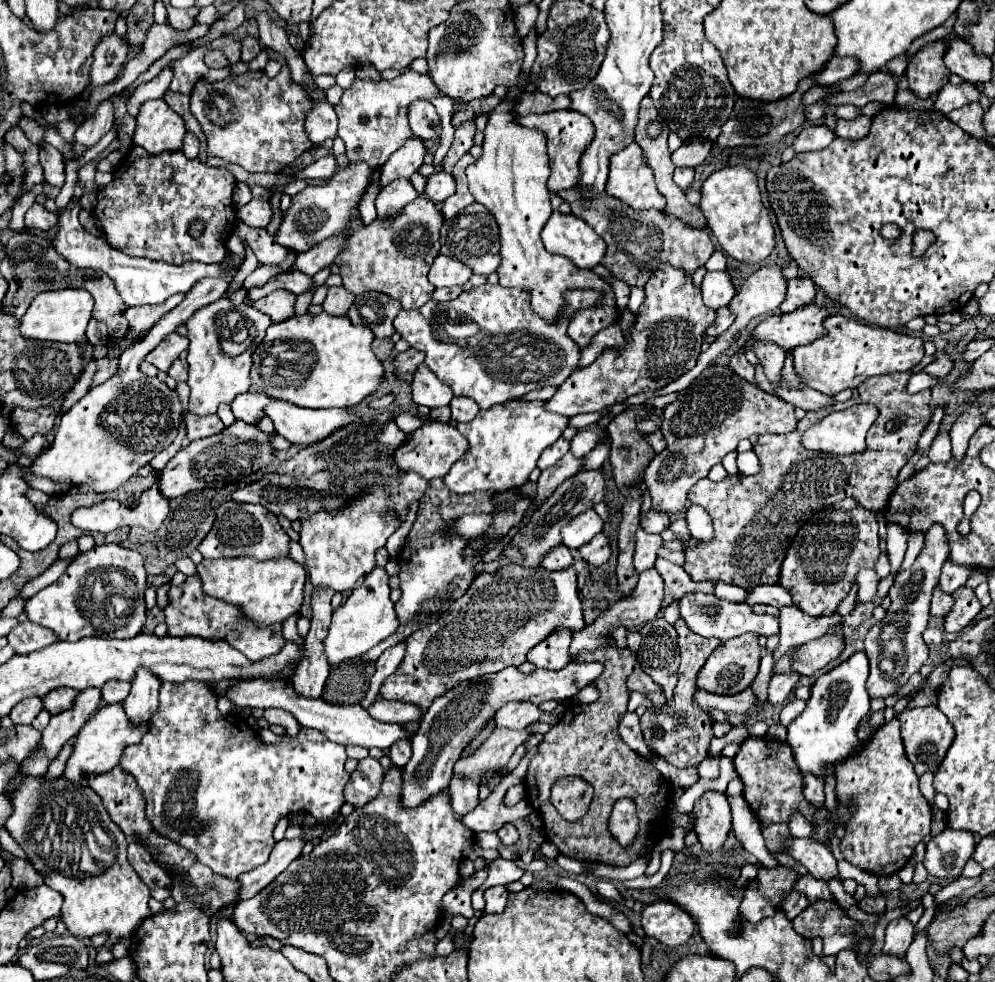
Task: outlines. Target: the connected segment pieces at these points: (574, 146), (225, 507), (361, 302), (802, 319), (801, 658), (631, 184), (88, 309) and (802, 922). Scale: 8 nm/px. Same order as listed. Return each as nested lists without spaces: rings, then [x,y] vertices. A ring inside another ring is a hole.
[[[554,110],[546,114],[530,114],[518,120],[520,124],[528,128],[542,130],[548,138],[548,156],[550,156],[550,178],[548,178],[548,190],[560,192],[574,188],[574,180],[578,180],[578,160],[582,152],[586,150],[586,144],[590,144],[590,136],[594,134],[594,124],[588,116],[576,112],[576,110]]]
[[[226,502],[216,510],[216,522],[210,534],[198,546],[204,558],[240,558],[252,556],[256,560],[276,560],[290,554],[290,538],[284,528],[278,524],[278,518],[270,516],[260,504],[240,504]]]
[[[366,292],[366,294],[356,296],[354,304],[348,310],[348,318],[354,324],[370,326],[374,336],[378,338],[390,338],[394,334],[392,320],[400,312],[400,308],[402,306],[386,294]]]
[[[816,304],[804,306],[790,314],[774,314],[762,320],[740,346],[742,352],[752,350],[754,342],[774,342],[780,348],[796,348],[802,344],[810,344],[816,338],[824,336],[824,318],[828,312]]]
[[[822,636],[818,640],[810,640],[794,650],[792,670],[802,676],[812,676],[822,670],[828,662],[838,658],[842,648],[844,640],[840,636]]]
[[[636,142],[610,156],[606,192],[632,208],[664,208],[664,200],[656,190],[652,170]]]
[[[64,288],[64,290],[48,290],[38,294],[28,312],[20,318],[20,334],[24,338],[48,340],[48,342],[75,342],[86,340],[86,326],[92,318],[94,300],[84,288]]]
[[[816,900],[808,904],[794,920],[794,930],[804,936],[822,936],[824,954],[838,954],[844,948],[854,948],[868,940],[864,926],[850,918],[834,900]]]

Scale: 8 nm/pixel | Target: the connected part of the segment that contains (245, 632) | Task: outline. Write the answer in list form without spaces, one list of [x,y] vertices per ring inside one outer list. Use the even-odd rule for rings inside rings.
[[[198,576],[186,578],[182,586],[170,586],[168,588],[168,606],[164,608],[164,618],[168,624],[168,634],[176,636],[202,636],[202,638],[224,638],[234,644],[242,654],[246,654],[250,660],[260,660],[266,656],[272,656],[282,648],[282,624],[272,624],[270,628],[258,628],[256,624],[250,624],[238,612],[232,604],[226,604],[218,598],[204,596],[202,592],[202,582]]]

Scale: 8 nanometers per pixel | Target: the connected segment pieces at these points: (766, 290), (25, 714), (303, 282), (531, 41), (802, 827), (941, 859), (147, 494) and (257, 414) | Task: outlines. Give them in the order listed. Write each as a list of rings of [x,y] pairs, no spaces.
[[[762,266],[760,270],[756,270],[752,276],[748,276],[748,278],[744,280],[742,288],[734,294],[734,298],[732,298],[732,302],[730,302],[730,306],[728,306],[730,312],[736,314],[734,324],[732,324],[722,336],[718,336],[718,338],[708,346],[708,350],[704,350],[704,352],[698,356],[698,362],[696,362],[696,366],[694,366],[690,372],[682,374],[682,378],[678,378],[678,380],[674,380],[674,382],[670,382],[670,384],[658,388],[658,390],[652,390],[652,392],[654,392],[656,396],[664,396],[664,394],[682,392],[684,388],[688,388],[690,382],[694,382],[696,376],[700,376],[700,374],[704,372],[704,360],[706,360],[706,362],[716,362],[716,358],[734,342],[734,336],[736,336],[740,330],[744,330],[744,328],[750,324],[750,320],[752,320],[754,316],[762,316],[762,314],[766,314],[766,312],[776,312],[778,306],[780,306],[782,300],[784,300],[784,294],[786,294],[786,280],[784,280],[784,276],[782,276],[782,272],[780,272],[780,266]]]
[[[26,698],[22,702],[18,702],[12,712],[10,712],[10,718],[14,720],[14,724],[32,724],[32,720],[42,712],[44,704],[42,704],[42,698]]]
[[[294,270],[290,274],[278,274],[274,278],[270,278],[262,288],[252,288],[248,292],[250,302],[254,302],[254,300],[258,300],[258,298],[262,298],[262,296],[278,290],[278,288],[290,290],[294,294],[304,294],[304,292],[314,290],[314,280],[312,280],[312,276],[306,276],[306,274],[298,272],[298,270]]]
[[[532,28],[530,30],[528,36],[522,40],[522,45],[524,48],[524,62],[521,68],[521,74],[526,74],[526,72],[530,72],[532,65],[537,57],[537,35],[536,35],[536,28]]]
[[[794,812],[792,816],[790,816],[790,820],[788,820],[788,828],[790,828],[790,832],[794,834],[794,836],[804,836],[804,838],[810,838],[812,836],[812,832],[814,832],[814,826],[800,814],[800,812]]]
[[[946,826],[926,844],[924,866],[928,874],[942,880],[958,878],[964,864],[974,852],[974,844],[974,834]]]
[[[160,470],[154,472],[156,474],[156,480],[152,484],[152,488],[144,490],[140,494],[140,498],[134,502],[134,506],[124,506],[120,500],[104,500],[104,502],[98,502],[90,508],[78,508],[74,514],[72,514],[72,524],[80,530],[88,530],[88,532],[112,532],[112,530],[118,530],[122,526],[128,526],[128,528],[134,528],[134,526],[140,526],[144,530],[158,530],[160,524],[164,522],[164,518],[168,516],[170,512],[170,502],[162,496],[160,492]]]
[[[244,392],[244,394],[238,394],[230,406],[238,420],[256,424],[264,416],[264,408],[270,402],[272,402],[272,398],[268,398],[262,392]]]

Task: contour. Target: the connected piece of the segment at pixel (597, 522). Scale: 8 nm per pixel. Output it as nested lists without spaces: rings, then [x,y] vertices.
[[[590,508],[582,514],[578,514],[578,518],[574,518],[564,530],[562,530],[562,542],[568,548],[580,548],[582,544],[586,544],[588,540],[592,540],[598,532],[602,532],[602,518]]]

